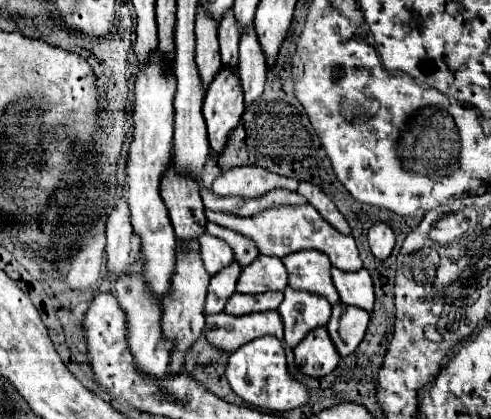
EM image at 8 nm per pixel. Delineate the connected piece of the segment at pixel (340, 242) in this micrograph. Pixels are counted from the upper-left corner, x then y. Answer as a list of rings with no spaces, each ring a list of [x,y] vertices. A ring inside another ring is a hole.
[[[276,205],[268,207],[252,217],[240,217],[232,213],[220,213],[220,211],[208,211],[206,209],[206,219],[220,223],[222,227],[234,229],[258,245],[260,253],[264,255],[274,255],[274,257],[284,257],[290,255],[292,251],[302,251],[302,249],[316,249],[328,255],[330,263],[342,271],[358,271],[362,269],[362,259],[358,255],[356,243],[352,235],[342,235],[336,231],[312,205]]]

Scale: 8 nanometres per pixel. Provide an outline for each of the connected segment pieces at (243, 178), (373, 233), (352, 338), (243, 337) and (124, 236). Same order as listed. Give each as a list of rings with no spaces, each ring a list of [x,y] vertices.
[[[244,165],[244,167],[234,167],[228,171],[222,171],[222,175],[218,175],[212,183],[212,193],[220,195],[220,197],[226,197],[226,195],[260,197],[276,187],[296,191],[298,181],[270,173],[256,165]]]
[[[386,223],[372,225],[368,233],[368,243],[370,243],[370,251],[374,253],[374,257],[384,261],[394,249],[394,239],[396,239],[394,231]]]
[[[336,303],[332,307],[332,317],[326,327],[340,357],[350,355],[360,345],[360,341],[364,339],[368,321],[370,321],[370,313],[360,307],[352,307],[344,303]]]
[[[222,311],[216,315],[206,315],[204,333],[212,345],[226,351],[236,351],[244,343],[264,335],[272,335],[282,341],[284,325],[278,311],[248,313],[242,317],[234,317]]]
[[[120,197],[116,207],[110,211],[106,223],[106,235],[108,235],[106,253],[108,253],[110,275],[120,277],[140,255],[140,239],[132,231],[126,197]]]

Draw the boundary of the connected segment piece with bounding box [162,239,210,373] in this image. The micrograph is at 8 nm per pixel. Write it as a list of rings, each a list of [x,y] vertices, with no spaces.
[[[196,239],[178,241],[176,243],[176,267],[174,267],[174,275],[172,275],[172,291],[162,299],[162,307],[164,307],[162,331],[168,339],[172,339],[176,343],[176,349],[172,353],[170,373],[178,373],[182,369],[184,351],[202,335],[202,329],[204,329],[204,301],[206,301],[208,283],[210,283],[210,275],[202,265],[198,241]]]

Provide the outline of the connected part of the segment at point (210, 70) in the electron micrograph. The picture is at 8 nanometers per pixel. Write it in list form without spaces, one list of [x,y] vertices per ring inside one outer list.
[[[202,7],[196,11],[196,65],[202,77],[204,87],[214,79],[216,71],[220,71],[220,49],[218,49],[218,21],[208,15]]]

